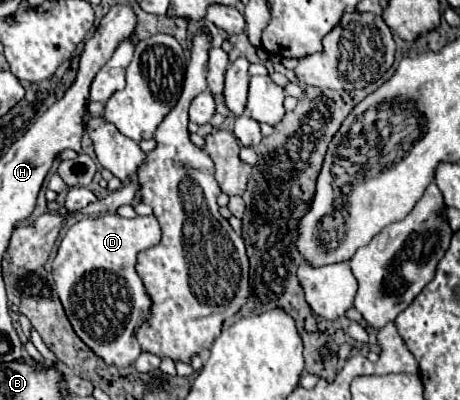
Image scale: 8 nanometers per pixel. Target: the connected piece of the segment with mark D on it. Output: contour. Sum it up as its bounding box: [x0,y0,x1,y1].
[53,213,161,367]

